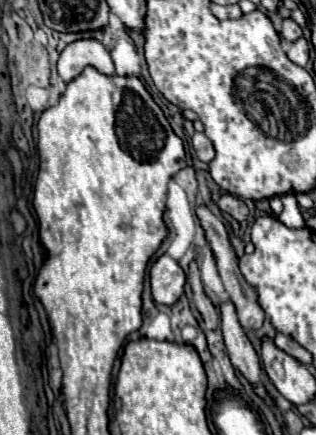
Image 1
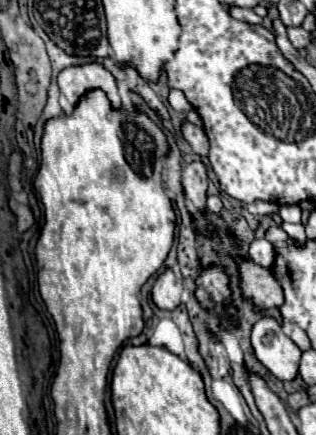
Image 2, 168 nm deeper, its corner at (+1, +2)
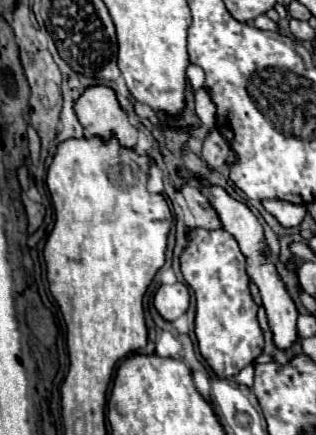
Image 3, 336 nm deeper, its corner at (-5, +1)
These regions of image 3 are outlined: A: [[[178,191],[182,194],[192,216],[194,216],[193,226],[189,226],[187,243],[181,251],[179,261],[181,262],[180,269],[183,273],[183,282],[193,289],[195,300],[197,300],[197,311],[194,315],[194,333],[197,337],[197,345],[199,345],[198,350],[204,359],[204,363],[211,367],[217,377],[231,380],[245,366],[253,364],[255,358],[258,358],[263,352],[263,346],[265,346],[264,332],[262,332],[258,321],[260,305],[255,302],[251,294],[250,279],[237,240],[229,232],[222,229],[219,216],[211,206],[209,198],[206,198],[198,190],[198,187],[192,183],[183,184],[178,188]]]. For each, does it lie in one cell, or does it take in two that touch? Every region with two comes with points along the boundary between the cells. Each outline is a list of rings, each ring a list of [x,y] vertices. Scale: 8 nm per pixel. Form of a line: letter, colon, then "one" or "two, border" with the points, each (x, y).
A: two, border (193, 226), (207, 228), (221, 229)

